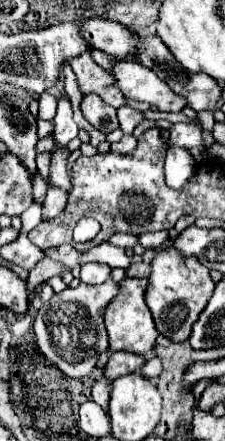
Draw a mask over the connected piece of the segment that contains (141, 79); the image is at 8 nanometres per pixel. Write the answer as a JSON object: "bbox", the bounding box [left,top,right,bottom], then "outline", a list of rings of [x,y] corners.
{"bbox":[113,61,187,111],"outline":[[[117,61],[113,67],[113,77],[115,85],[127,99],[149,103],[159,111],[181,111],[187,105],[181,95],[173,93],[165,81],[137,61]]]}

